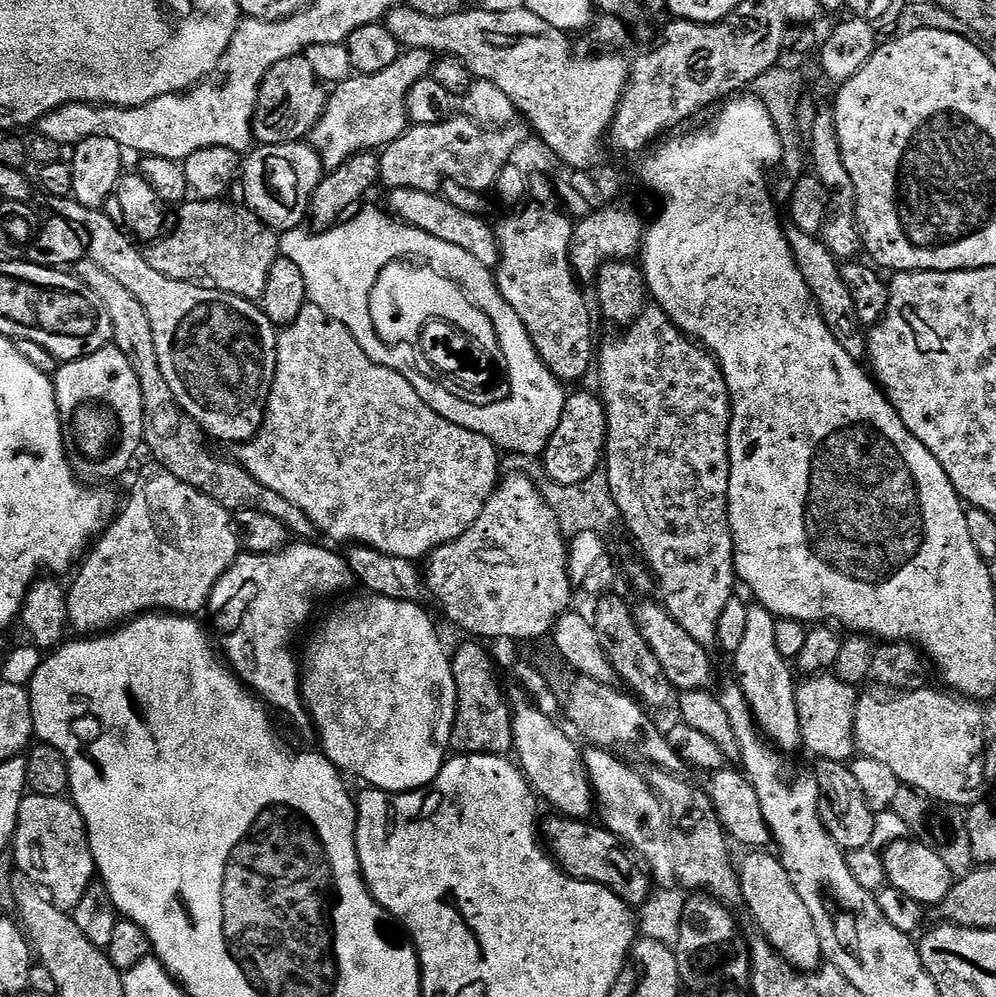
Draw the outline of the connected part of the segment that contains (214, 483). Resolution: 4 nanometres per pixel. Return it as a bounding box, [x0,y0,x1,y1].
[74,258,317,537]

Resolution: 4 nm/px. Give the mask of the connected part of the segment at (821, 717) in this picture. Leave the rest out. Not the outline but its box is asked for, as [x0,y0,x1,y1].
[796,674,857,764]

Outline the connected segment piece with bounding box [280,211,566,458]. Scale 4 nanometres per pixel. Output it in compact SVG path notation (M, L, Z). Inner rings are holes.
M387 211L384 212L360 212L353 220L344 220L325 232L307 232L307 227L304 226L291 228L280 236L280 256L296 262L302 270L308 300L326 310L326 314L330 314L338 322L342 322L342 326L346 326L346 330L354 334L354 338L362 346L362 350L366 350L370 359L390 370L398 370L398 374L402 374L402 378L410 381L418 394L422 394L422 402L426 402L430 410L442 414L442 418L446 418L446 422L454 422L454 426L462 426L466 430L482 434L505 453L517 452L543 457L554 430L558 430L566 388L542 362L534 342L530 342L530 334L526 334L526 326L522 326L522 318L518 318L510 302L502 298L493 269L482 266L482 262L478 262L474 254L466 254L462 246L454 246L454 242L442 242L442 238L434 238L434 234L418 230L414 225L403 223ZM378 266L380 278L374 284L374 274ZM428 316L440 316L457 329L464 327L464 324L468 328L476 328L475 342L486 342L486 346L492 342L498 346L498 338L502 339L508 358L506 390L492 382L492 386L484 392L460 392L450 386L450 379L447 382L421 379L416 372L418 364L414 360L414 354L410 348L404 346L404 338L412 336L412 328L420 326Z

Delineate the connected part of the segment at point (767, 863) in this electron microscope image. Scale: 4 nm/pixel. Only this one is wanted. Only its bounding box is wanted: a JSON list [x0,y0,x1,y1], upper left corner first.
[738,850,822,974]

